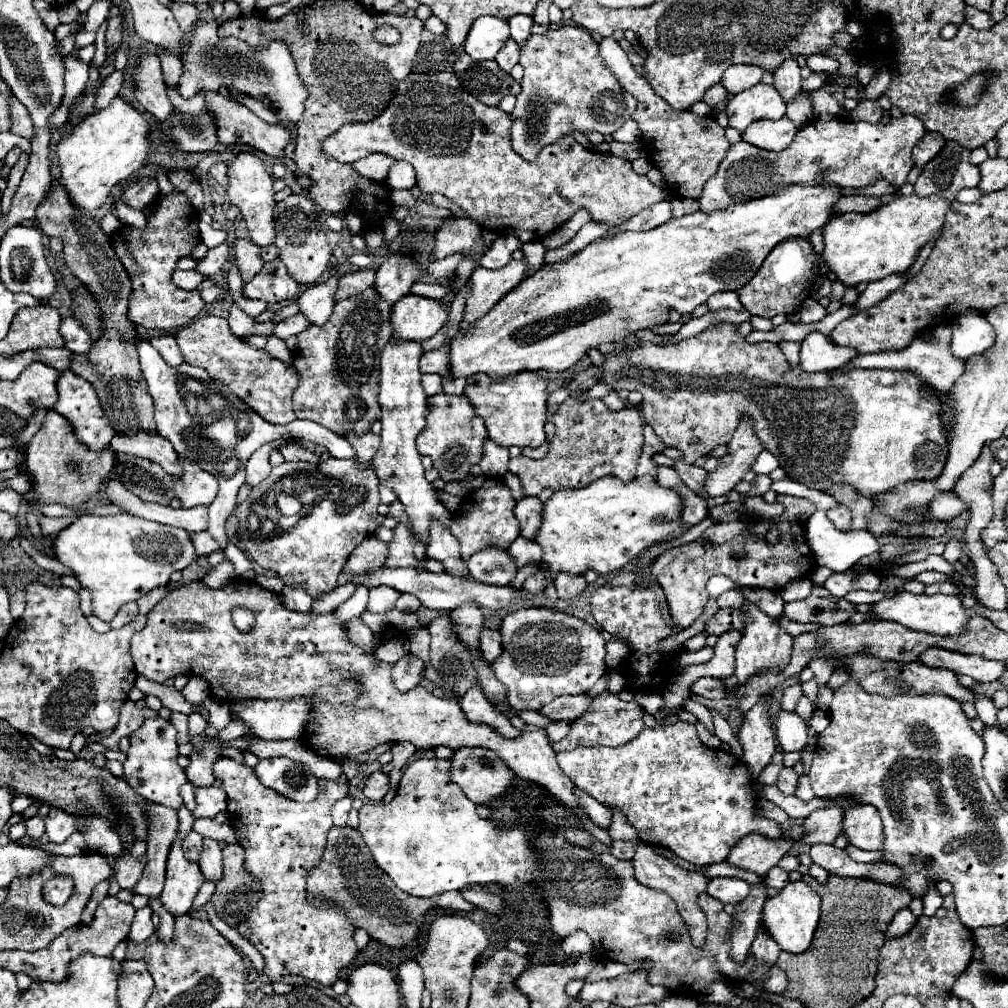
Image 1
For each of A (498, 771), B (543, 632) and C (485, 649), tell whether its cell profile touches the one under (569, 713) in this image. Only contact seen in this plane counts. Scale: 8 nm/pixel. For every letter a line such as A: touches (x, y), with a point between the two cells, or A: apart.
A: apart
B: touches (561, 696)
C: apart

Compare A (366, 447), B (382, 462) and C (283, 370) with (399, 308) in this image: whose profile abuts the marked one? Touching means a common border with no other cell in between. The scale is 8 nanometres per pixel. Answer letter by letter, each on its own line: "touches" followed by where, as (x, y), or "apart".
A: apart
B: touches (406, 339)
C: apart

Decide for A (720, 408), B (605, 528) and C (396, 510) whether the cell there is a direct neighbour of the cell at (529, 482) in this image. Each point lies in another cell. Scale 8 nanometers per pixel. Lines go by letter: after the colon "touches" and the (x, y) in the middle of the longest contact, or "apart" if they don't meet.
A: touches (642, 417)
B: touches (594, 481)
C: apart

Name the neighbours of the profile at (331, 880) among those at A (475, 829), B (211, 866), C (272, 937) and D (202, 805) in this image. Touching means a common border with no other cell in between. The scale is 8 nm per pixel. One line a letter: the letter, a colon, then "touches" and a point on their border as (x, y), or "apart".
A: touches (391, 877)
B: apart
C: touches (326, 899)
D: apart

